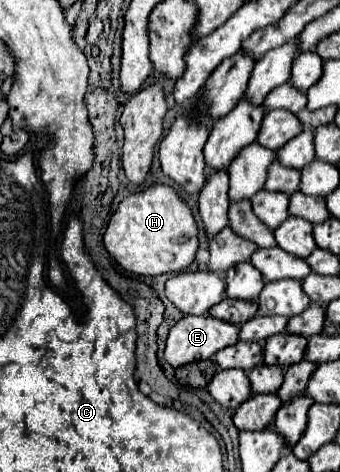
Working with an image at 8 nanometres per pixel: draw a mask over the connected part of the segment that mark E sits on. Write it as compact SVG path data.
M187 315L183 319L179 319L167 337L167 347L165 347L165 359L173 365L173 367L181 367L187 365L191 361L201 361L201 359L211 359L219 349L227 347L227 345L235 345L239 339L239 327L231 325L227 321L217 321L215 317L195 317L195 315Z

